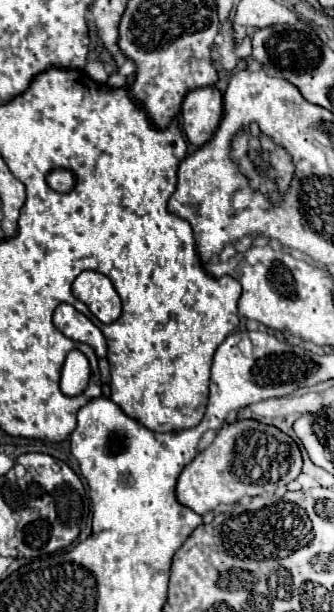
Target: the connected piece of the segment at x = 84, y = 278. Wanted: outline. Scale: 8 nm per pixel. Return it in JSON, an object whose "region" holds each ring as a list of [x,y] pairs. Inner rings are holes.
{"region":[[[84,271],[74,281],[72,291],[102,323],[114,323],[122,313],[122,301],[112,281],[97,271]]]}

